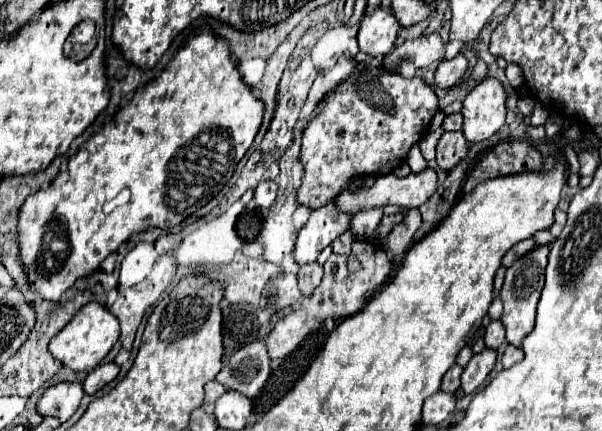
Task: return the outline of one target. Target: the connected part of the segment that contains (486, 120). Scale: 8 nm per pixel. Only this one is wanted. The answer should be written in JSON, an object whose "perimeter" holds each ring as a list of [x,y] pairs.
{"perimeter":[[[483,79],[463,101],[463,135],[467,141],[489,139],[505,123],[507,91],[499,79]]]}

